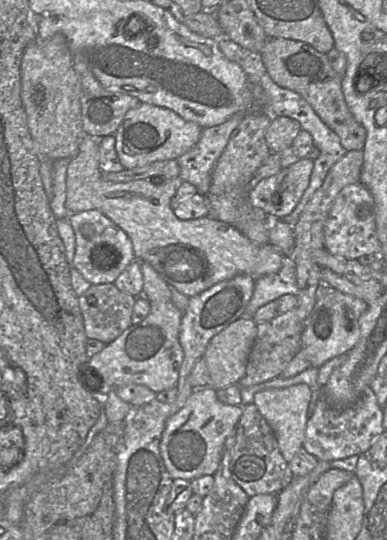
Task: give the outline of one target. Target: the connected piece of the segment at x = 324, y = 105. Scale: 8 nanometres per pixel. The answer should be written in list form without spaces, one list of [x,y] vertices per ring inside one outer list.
[[[269,38],[259,53],[273,81],[300,94],[339,136],[346,151],[364,148],[366,130],[349,110],[342,91],[342,77],[331,66],[327,54],[317,51],[308,43],[285,38]]]

